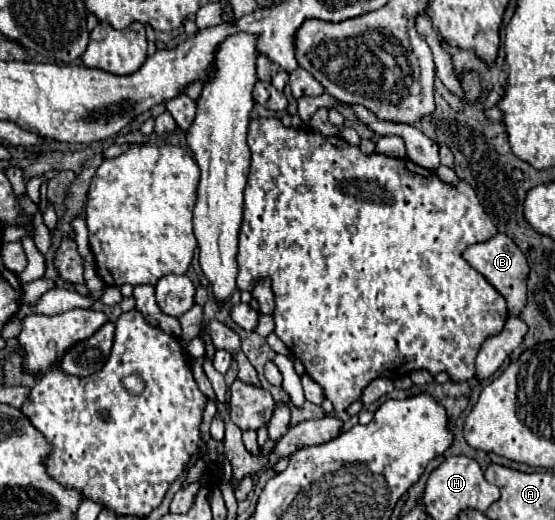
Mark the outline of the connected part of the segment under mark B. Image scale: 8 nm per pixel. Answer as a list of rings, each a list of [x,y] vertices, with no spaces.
[[[505,233],[495,235],[491,241],[485,243],[477,243],[471,245],[465,253],[463,253],[465,261],[475,267],[479,273],[483,273],[483,277],[487,277],[487,281],[505,297],[509,313],[511,315],[519,315],[525,309],[525,301],[527,301],[527,277],[529,277],[529,263],[523,255],[523,251],[515,245],[515,241],[511,237],[507,237]]]

